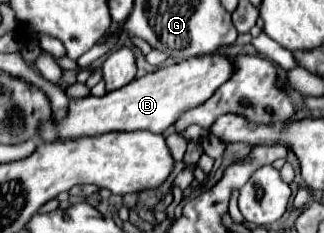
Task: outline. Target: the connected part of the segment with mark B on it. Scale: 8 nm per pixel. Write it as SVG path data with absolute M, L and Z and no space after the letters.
M209 53L193 59L185 59L177 65L161 67L155 73L143 75L141 79L133 79L123 89L109 91L103 97L85 97L77 101L69 101L69 113L61 123L45 121L41 125L39 137L43 141L55 141L59 137L83 137L83 135L103 135L111 131L151 131L165 133L187 109L193 109L207 101L219 85L229 81L231 73L235 73L235 63L231 57L221 53Z

